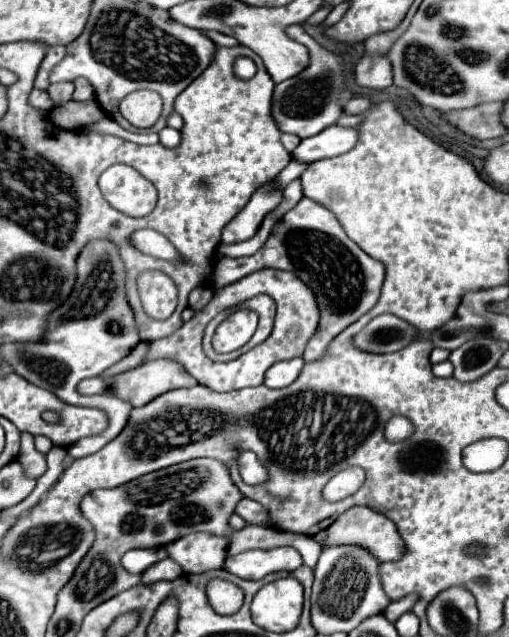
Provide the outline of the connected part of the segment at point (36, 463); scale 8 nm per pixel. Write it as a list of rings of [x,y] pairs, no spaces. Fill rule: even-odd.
[[[21,433],[21,451],[19,451],[17,461],[21,461],[23,471],[29,479],[39,479],[47,471],[45,455],[35,449],[31,433]]]

